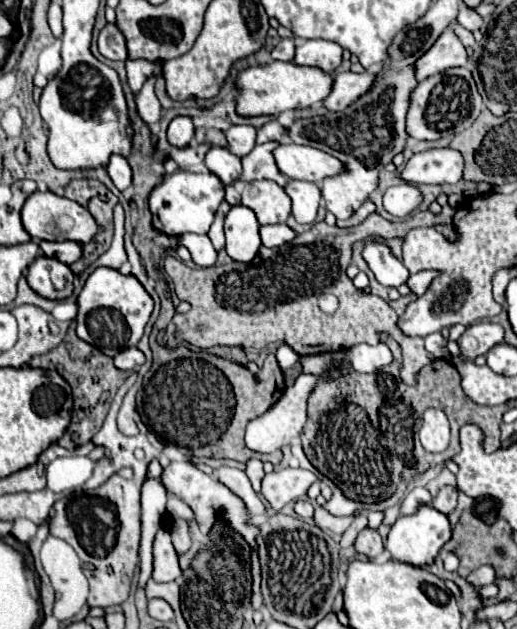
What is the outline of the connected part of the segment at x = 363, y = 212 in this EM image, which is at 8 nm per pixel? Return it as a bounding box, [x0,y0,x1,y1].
[337,199,375,227]

